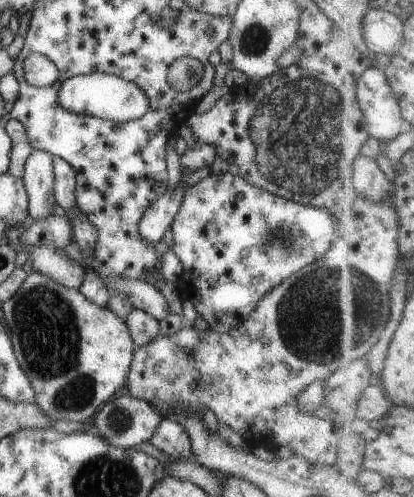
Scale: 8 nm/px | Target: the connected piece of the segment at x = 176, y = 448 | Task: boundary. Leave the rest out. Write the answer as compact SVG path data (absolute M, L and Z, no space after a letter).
M163 417L149 440L157 450L166 452L173 459L192 460L192 442L189 433L174 420Z

